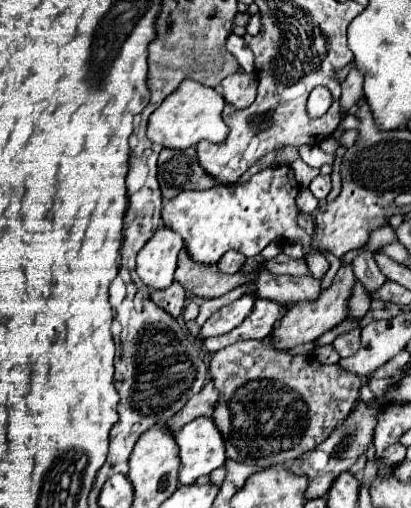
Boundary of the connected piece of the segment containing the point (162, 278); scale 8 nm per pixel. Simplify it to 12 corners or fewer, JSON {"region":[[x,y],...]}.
{"region":[[157,234],[137,254],[137,274],[153,290],[173,282],[181,236]]}

